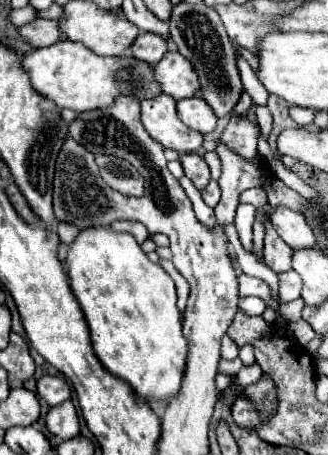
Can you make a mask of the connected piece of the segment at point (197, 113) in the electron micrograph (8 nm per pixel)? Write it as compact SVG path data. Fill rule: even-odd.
M201 97L177 101L177 115L193 131L199 131L203 135L215 131L217 117L213 115L213 111L209 111L209 105Z

